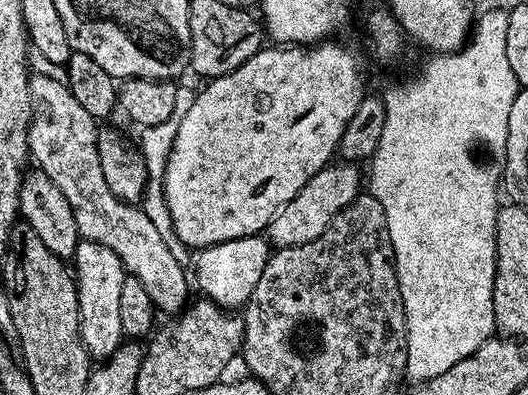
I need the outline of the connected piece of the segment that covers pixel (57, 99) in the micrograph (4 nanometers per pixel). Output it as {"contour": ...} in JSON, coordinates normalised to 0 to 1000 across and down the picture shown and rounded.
{"contour":[[[70,185],[55,195],[63,278],[55,299],[55,390],[61,410],[70,410],[64,415],[89,438],[89,448],[112,468],[119,499],[127,499],[127,519],[134,519],[134,539],[142,539],[148,597],[203,620],[203,630],[225,651],[239,689],[259,706],[271,732],[278,732],[278,752],[286,752],[292,780],[299,790],[314,787],[314,800],[333,800],[360,765],[360,699],[350,699],[348,681],[313,618],[294,557],[265,522],[229,506],[205,473],[182,372],[186,304],[176,301],[172,286],[165,286],[165,276],[142,256],[129,218],[114,197],[108,200]]]}

